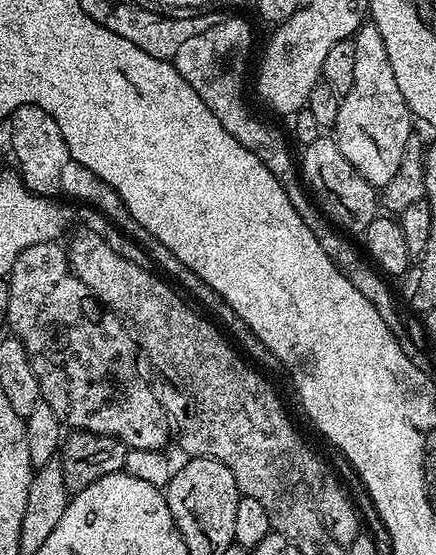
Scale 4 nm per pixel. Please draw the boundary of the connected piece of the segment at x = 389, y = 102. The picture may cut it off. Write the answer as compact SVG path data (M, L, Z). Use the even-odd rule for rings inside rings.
M367 22L352 39L356 67L352 69L352 86L339 102L332 138L340 146L340 154L352 162L369 184L381 186L387 184L400 167L404 146L408 146L408 138L412 135L412 117L404 102L404 94L400 94L400 86L396 86L396 74L392 74L392 62L388 62L388 50L384 50L380 30Z

